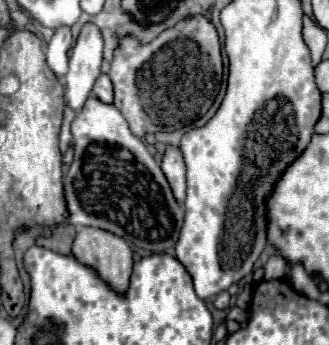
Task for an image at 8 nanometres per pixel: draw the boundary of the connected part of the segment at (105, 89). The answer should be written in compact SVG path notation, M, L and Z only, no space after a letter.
M101 74L93 86L93 96L105 104L113 104L113 86L107 74Z

